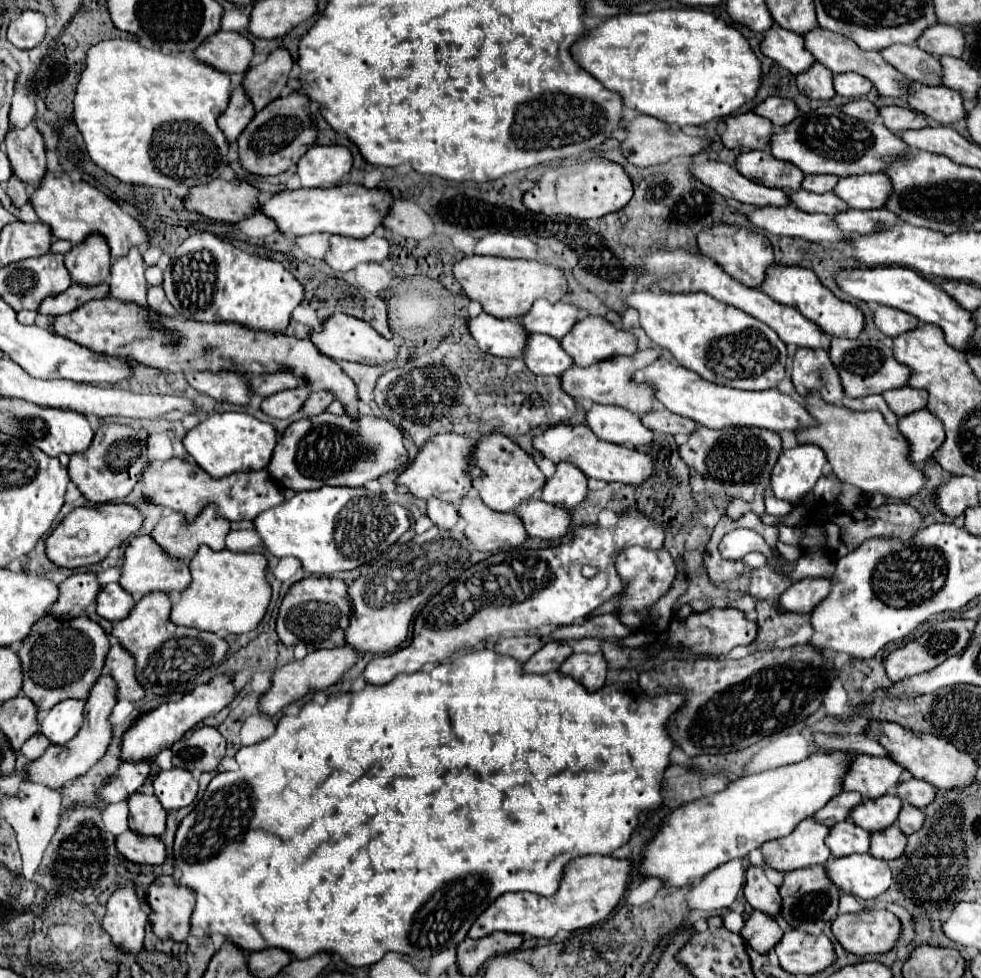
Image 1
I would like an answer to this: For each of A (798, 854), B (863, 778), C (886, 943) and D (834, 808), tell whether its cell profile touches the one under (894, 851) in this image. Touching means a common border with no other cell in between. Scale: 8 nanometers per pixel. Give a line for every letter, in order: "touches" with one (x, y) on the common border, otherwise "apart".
A: apart
B: apart
C: apart
D: apart

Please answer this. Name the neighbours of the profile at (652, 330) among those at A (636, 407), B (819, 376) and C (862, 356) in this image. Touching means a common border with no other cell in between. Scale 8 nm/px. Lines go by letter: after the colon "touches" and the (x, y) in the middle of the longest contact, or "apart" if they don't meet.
A: touches (662, 348)
B: touches (788, 367)
C: apart

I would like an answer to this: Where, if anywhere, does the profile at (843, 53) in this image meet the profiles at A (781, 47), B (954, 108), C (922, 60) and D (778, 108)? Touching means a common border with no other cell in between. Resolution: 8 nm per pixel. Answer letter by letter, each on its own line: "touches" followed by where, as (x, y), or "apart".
A: touches (807, 49)
B: touches (908, 88)
C: touches (893, 66)
D: apart

